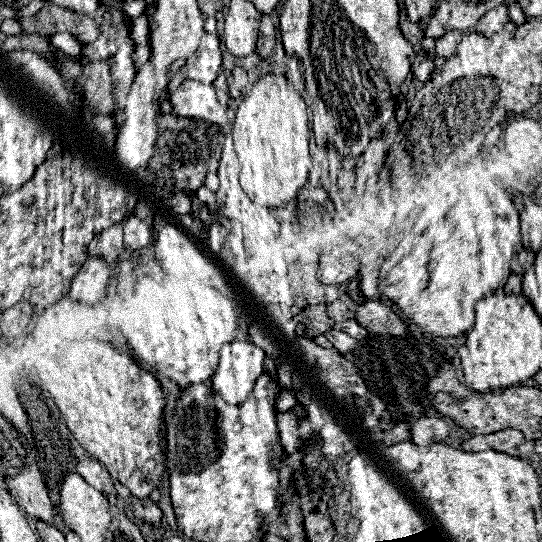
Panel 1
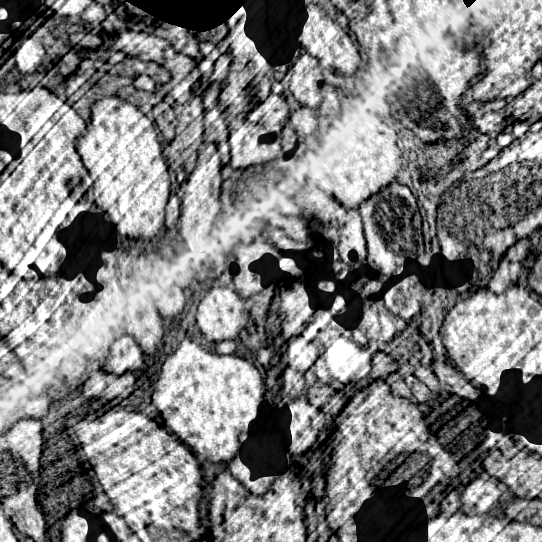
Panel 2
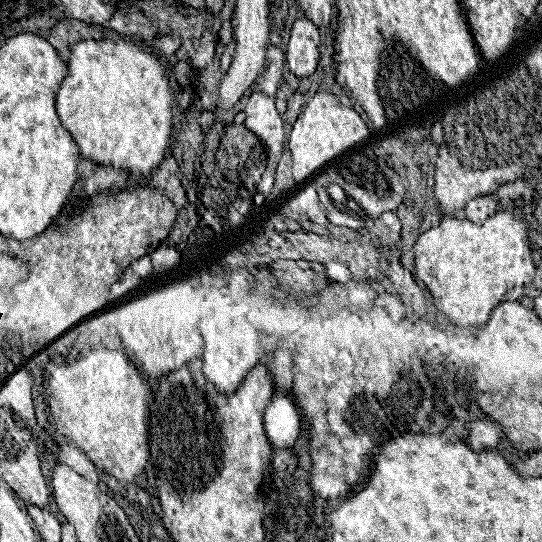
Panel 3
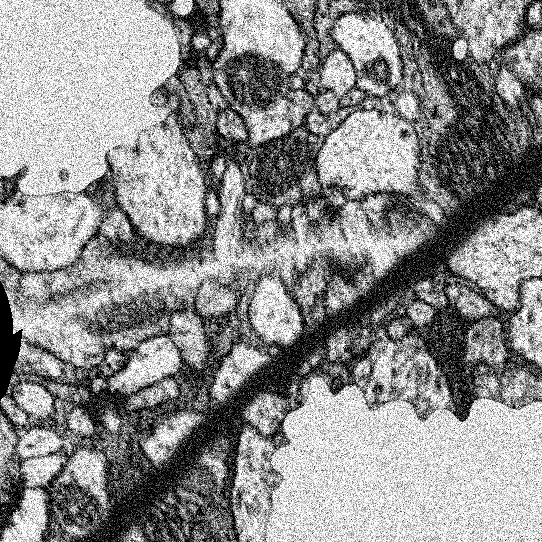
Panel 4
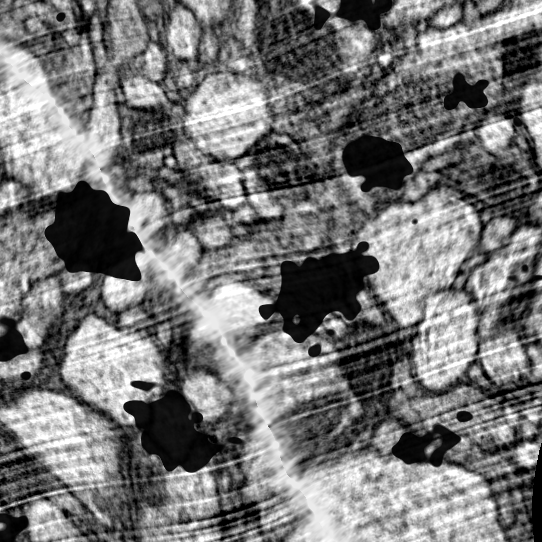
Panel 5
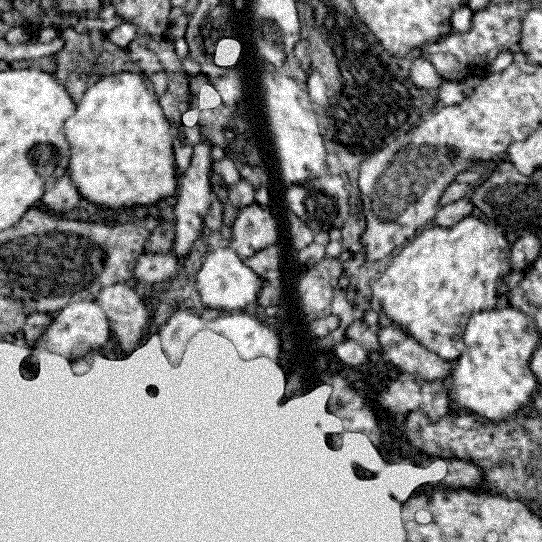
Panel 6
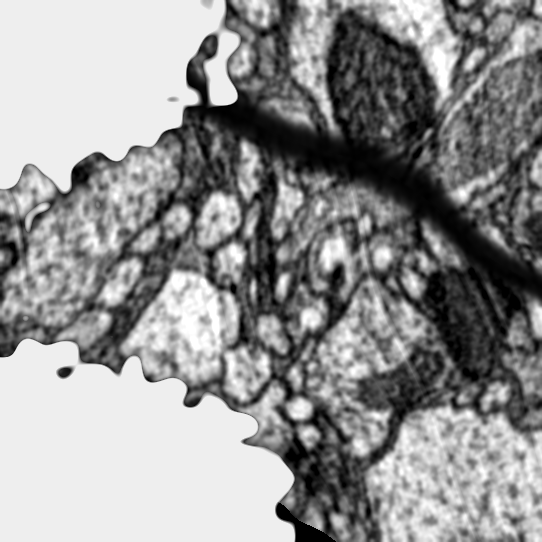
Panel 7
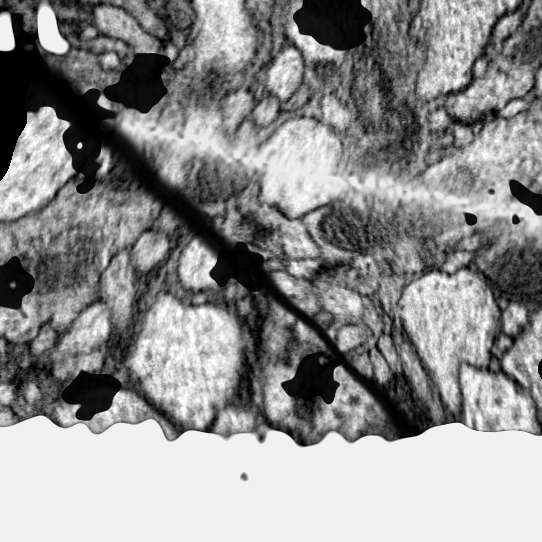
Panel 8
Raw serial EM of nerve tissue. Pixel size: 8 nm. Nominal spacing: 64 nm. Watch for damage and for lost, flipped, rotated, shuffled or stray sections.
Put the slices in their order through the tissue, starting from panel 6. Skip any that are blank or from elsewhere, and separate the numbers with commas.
6, 4, 8, 2, 5, 1, 7, 3

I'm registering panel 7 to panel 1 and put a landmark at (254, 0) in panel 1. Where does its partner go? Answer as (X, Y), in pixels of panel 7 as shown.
(251, 20)

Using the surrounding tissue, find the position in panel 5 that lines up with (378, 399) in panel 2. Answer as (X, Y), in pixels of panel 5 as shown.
(288, 345)

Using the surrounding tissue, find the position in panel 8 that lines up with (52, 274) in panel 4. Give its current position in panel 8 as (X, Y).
(18, 222)

